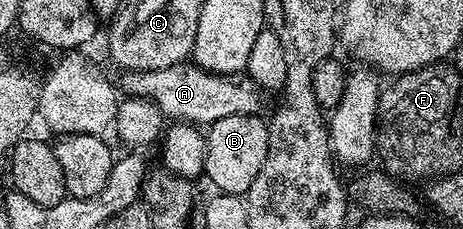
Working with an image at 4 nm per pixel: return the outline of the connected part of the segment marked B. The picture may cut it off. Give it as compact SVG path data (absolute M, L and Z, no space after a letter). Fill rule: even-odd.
M234 114L210 124L206 134L204 174L222 194L242 196L264 165L268 152L268 122L259 115Z

